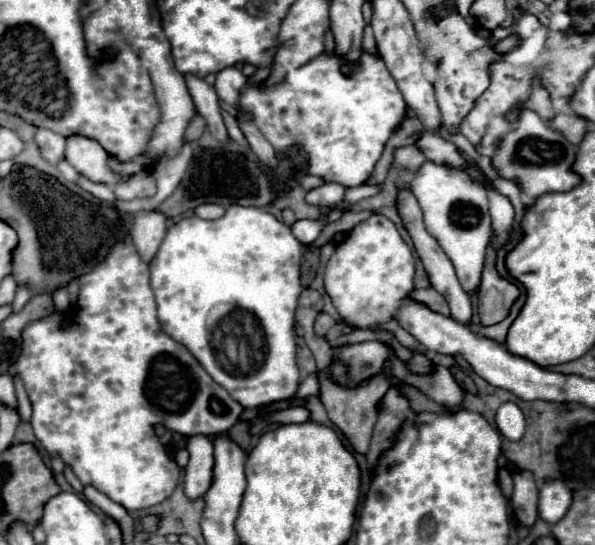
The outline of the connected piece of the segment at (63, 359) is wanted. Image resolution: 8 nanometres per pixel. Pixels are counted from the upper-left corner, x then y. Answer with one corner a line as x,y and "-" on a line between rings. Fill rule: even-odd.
131,236
117,242
103,264
81,276
79,288
79,302
73,314
69,312
69,328
61,330
65,314
55,312
23,330
19,376
33,404
31,424
39,444
51,456
59,454
63,462
75,470
83,486
95,486
127,510
151,508
171,496
181,474
179,466
167,460
167,452
153,426
163,424
183,436
215,436
233,428
245,408
215,384
183,344
161,330
147,264
139,258

